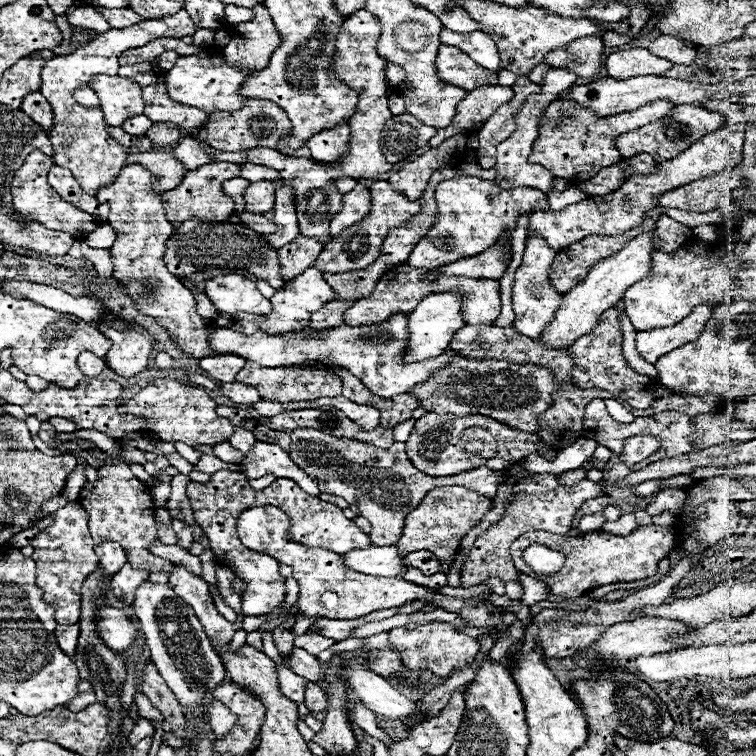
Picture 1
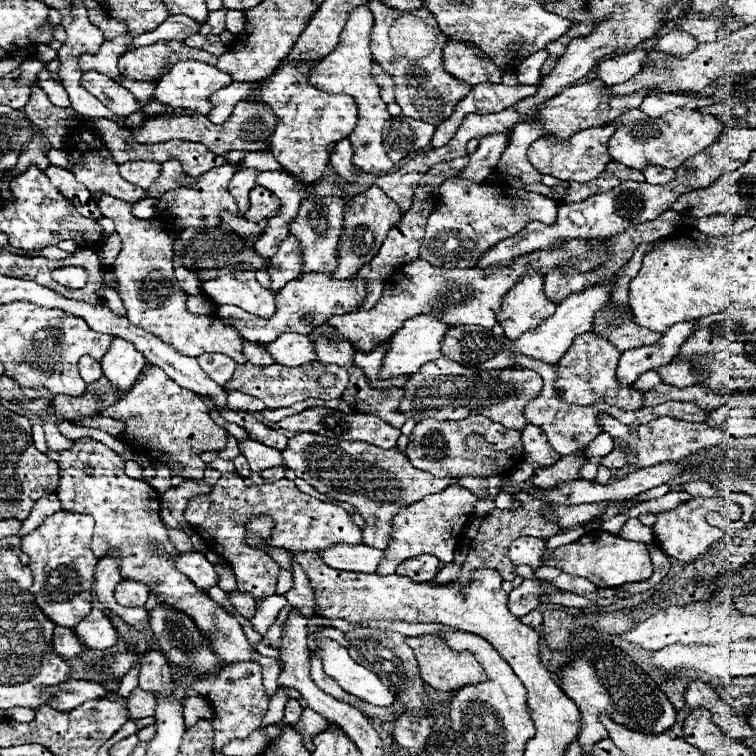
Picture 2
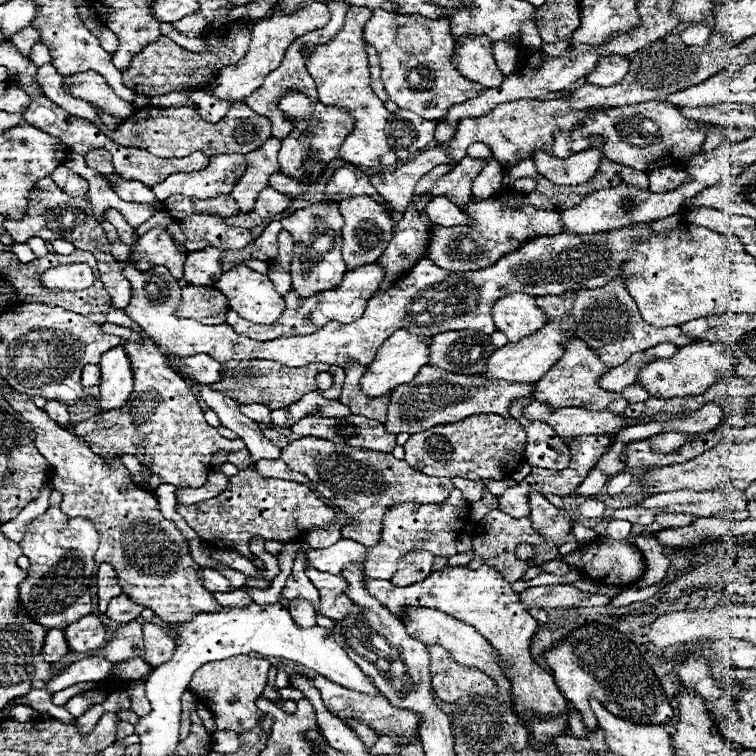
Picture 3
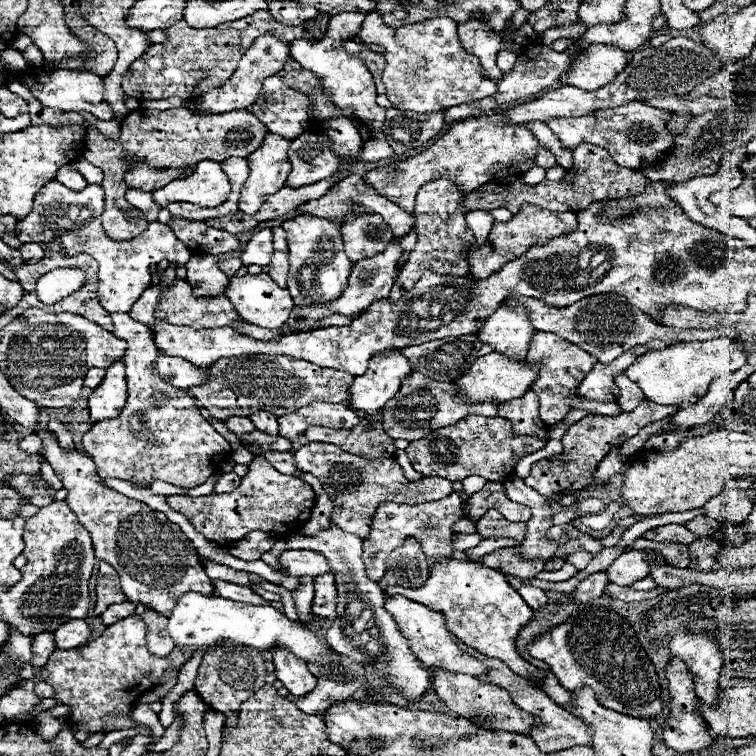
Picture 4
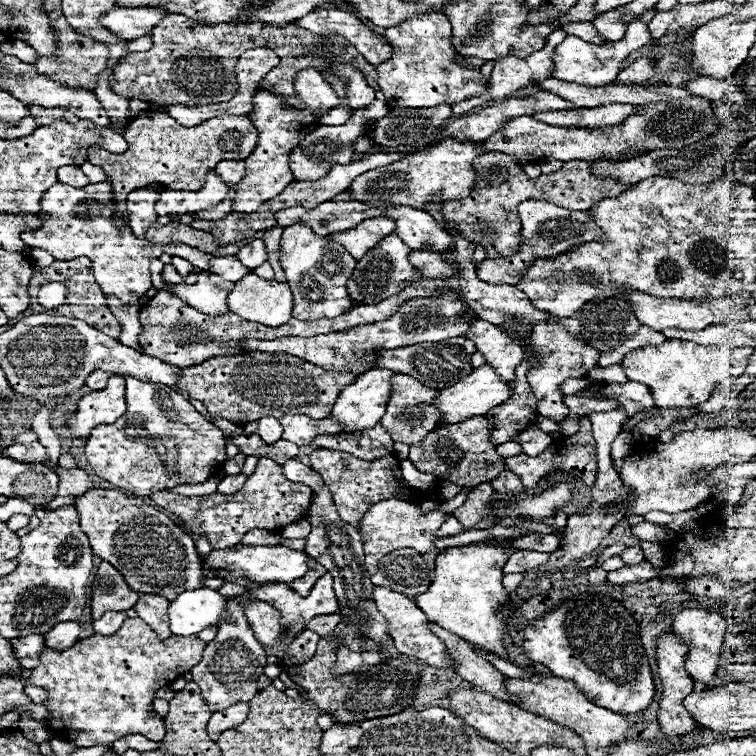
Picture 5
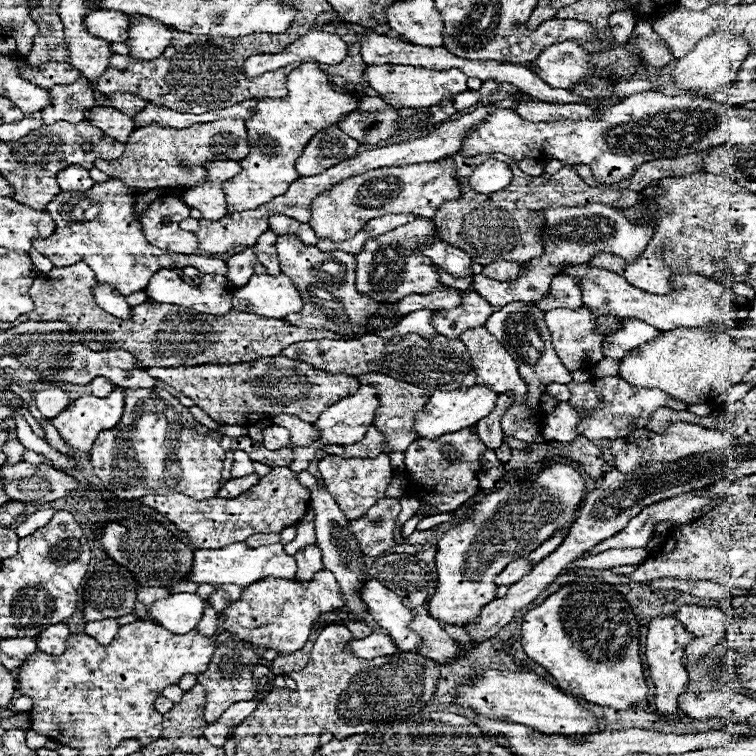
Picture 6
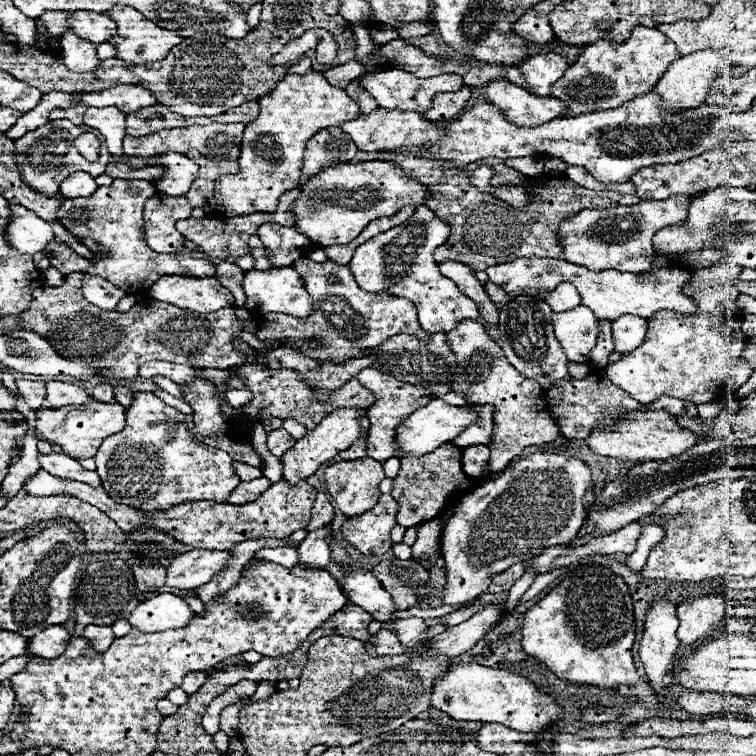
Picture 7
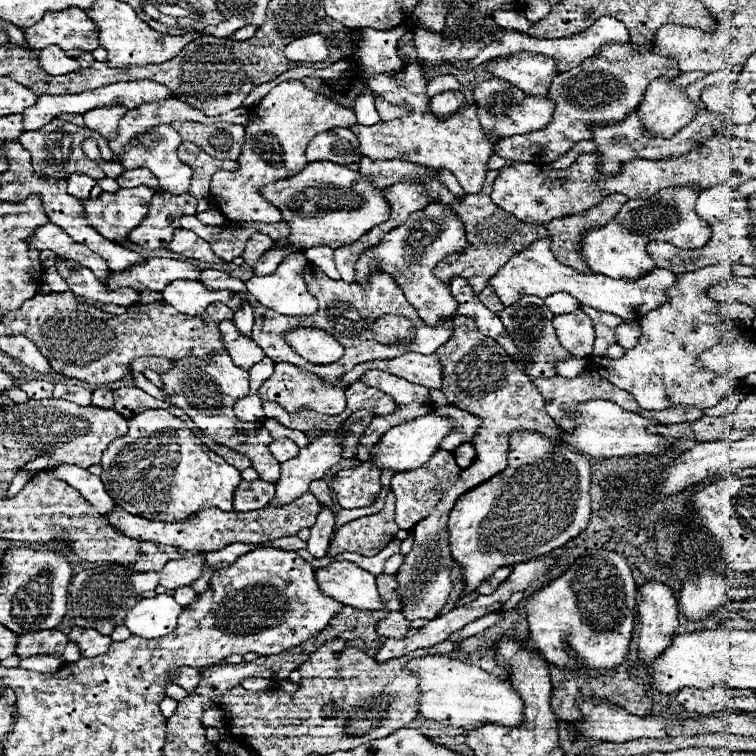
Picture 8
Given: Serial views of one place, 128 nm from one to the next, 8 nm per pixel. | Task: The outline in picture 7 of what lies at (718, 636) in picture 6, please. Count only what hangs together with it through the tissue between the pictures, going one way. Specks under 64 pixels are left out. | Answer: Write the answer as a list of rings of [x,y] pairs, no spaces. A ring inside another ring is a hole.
[[[710,594],[696,600],[678,604],[678,640],[684,646],[692,646],[710,638],[710,632],[722,624],[726,616],[726,602],[722,594]]]

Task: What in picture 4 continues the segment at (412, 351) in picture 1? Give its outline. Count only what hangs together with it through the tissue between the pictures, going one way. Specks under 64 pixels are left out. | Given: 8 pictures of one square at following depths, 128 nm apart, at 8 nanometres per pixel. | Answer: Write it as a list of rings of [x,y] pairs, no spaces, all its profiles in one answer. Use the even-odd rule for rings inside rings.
[[[400,348],[376,354],[368,364],[368,370],[362,376],[354,378],[350,386],[348,406],[368,414],[380,412],[382,406],[390,398],[394,398],[394,394],[402,386],[402,380],[410,372],[412,372],[410,360],[404,358]]]

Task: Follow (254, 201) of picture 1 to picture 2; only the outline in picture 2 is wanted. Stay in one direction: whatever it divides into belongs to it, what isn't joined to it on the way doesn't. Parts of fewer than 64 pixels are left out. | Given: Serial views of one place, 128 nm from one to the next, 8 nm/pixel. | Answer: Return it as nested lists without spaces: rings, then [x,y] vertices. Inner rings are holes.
[[[254,186],[250,192],[250,208],[246,210],[244,218],[252,218],[252,222],[260,222],[268,218],[272,212],[276,212],[278,208],[280,202],[270,190],[266,190],[264,186]]]

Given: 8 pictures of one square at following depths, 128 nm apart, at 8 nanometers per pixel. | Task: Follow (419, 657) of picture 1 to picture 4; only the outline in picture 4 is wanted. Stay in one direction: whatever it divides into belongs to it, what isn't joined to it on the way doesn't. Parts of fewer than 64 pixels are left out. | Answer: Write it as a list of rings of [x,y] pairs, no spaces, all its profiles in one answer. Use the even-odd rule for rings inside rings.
[[[436,668],[434,670],[434,678],[432,678],[432,688],[438,694],[438,698],[450,708],[454,710],[458,716],[464,718],[472,718],[470,712],[480,710],[482,716],[478,718],[480,722],[488,722],[492,720],[492,728],[494,730],[506,730],[506,732],[518,732],[518,734],[528,734],[532,724],[534,724],[534,716],[530,716],[528,712],[520,710],[516,704],[512,704],[510,694],[496,686],[496,684],[486,684],[480,682],[476,676],[468,676],[468,674],[460,674],[460,672],[450,672],[446,668]]]

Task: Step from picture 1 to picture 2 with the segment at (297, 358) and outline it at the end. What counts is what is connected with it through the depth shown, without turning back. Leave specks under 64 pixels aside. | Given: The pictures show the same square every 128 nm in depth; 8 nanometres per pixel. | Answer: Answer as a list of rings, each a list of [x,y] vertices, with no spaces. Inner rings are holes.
[[[244,340],[242,346],[244,346],[244,356],[248,358],[248,362],[252,362],[256,366],[270,366],[270,364],[274,364],[272,356],[266,350],[266,344]],[[390,340],[380,342],[372,352],[360,352],[360,350],[358,350],[358,352],[354,354],[354,364],[366,374],[368,382],[370,382],[372,388],[376,388],[376,390],[384,390],[384,388],[392,388],[392,386],[404,388],[406,382],[410,380],[410,376],[406,376],[406,374],[404,374],[404,376],[394,376],[394,378],[388,378],[388,380],[382,380],[382,378],[380,378],[382,360],[384,360],[388,348],[390,348]]]

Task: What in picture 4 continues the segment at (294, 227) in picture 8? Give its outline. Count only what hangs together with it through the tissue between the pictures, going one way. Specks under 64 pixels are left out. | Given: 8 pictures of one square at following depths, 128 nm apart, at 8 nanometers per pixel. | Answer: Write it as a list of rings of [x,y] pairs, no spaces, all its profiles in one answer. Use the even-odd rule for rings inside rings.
[[[498,112],[498,114],[466,118],[462,122],[456,122],[428,150],[414,154],[404,162],[374,168],[364,176],[364,180],[378,194],[386,196],[400,208],[414,212],[416,192],[420,190],[420,186],[424,186],[430,180],[448,176],[456,180],[456,186],[462,192],[472,192],[478,186],[490,182],[492,178],[516,176],[530,170],[532,166],[550,168],[556,166],[556,158],[548,148],[540,146],[536,136],[524,124],[508,124],[506,116]]]

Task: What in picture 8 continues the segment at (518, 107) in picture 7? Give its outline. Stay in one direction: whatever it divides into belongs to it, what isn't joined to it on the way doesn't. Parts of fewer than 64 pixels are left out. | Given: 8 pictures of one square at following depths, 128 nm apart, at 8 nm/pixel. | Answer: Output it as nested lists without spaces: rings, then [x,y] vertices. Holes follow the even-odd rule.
[[[490,78],[486,82],[480,82],[474,88],[474,102],[478,106],[478,118],[482,128],[488,134],[498,134],[498,136],[516,136],[516,134],[528,134],[534,130],[542,130],[550,124],[552,114],[554,114],[554,102],[548,98],[532,98],[512,86],[510,82]]]

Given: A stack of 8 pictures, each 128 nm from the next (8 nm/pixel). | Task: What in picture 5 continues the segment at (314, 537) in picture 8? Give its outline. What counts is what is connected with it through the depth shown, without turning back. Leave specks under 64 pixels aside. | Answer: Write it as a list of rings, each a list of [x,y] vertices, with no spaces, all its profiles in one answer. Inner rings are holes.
[[[312,560],[312,570],[304,576],[304,578],[300,578],[300,580],[296,580],[296,582],[292,582],[290,584],[290,588],[294,590],[294,592],[298,592],[300,596],[308,596],[308,592],[312,590],[312,586],[316,584],[316,580],[320,578],[320,576],[324,576],[326,574],[326,570],[322,568],[322,566],[318,566],[314,560]]]

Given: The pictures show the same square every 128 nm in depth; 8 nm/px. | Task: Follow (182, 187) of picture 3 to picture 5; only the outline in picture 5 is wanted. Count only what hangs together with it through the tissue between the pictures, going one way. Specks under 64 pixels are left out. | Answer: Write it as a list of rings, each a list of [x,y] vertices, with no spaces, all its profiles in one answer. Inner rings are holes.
[[[214,172],[206,174],[206,184],[200,190],[162,190],[160,198],[154,204],[158,216],[166,214],[188,214],[200,212],[218,206],[228,194],[228,186]]]

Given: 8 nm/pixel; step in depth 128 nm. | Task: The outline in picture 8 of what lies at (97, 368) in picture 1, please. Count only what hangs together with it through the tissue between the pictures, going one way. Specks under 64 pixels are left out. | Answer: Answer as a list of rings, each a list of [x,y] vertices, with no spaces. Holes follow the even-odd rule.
[[[98,388],[98,390],[94,390],[94,394],[92,394],[92,406],[112,408],[112,406],[114,406],[112,390],[110,390],[110,388]]]

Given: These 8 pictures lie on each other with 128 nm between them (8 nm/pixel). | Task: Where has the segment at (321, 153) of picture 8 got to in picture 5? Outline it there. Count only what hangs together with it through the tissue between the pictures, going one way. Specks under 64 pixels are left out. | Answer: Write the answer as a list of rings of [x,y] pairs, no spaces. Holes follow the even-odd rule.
[[[376,100],[376,104],[372,104],[368,110],[358,110],[352,114],[352,118],[342,124],[342,126],[318,126],[314,132],[310,132],[290,154],[289,167],[294,174],[294,180],[320,180],[324,178],[330,168],[334,168],[336,164],[348,164],[354,160],[352,154],[352,142],[364,132],[364,126],[372,120],[380,120],[386,116],[386,112],[390,110],[390,106],[382,104],[380,100]]]

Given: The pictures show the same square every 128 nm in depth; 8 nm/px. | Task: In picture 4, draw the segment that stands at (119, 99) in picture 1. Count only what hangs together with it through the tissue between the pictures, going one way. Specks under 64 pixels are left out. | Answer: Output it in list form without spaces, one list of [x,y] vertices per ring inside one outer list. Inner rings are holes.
[[[30,66],[20,74],[20,82],[24,82],[36,100],[44,102],[44,106],[62,110],[62,112],[92,112],[98,120],[114,120],[116,114],[112,112],[110,104],[104,100],[104,84],[102,78],[92,74],[92,72],[82,72],[82,70],[54,70],[52,74],[42,72],[42,68]]]

